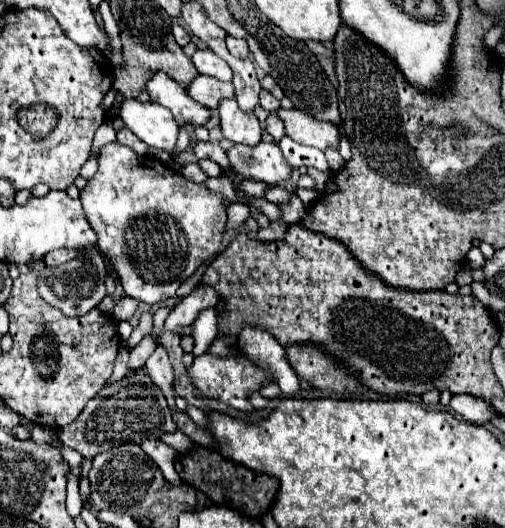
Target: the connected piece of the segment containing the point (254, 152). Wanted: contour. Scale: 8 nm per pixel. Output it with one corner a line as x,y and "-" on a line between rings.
258,143
256,147
234,145
228,151
228,159
234,171
268,185
284,185
292,175
292,167
276,143

